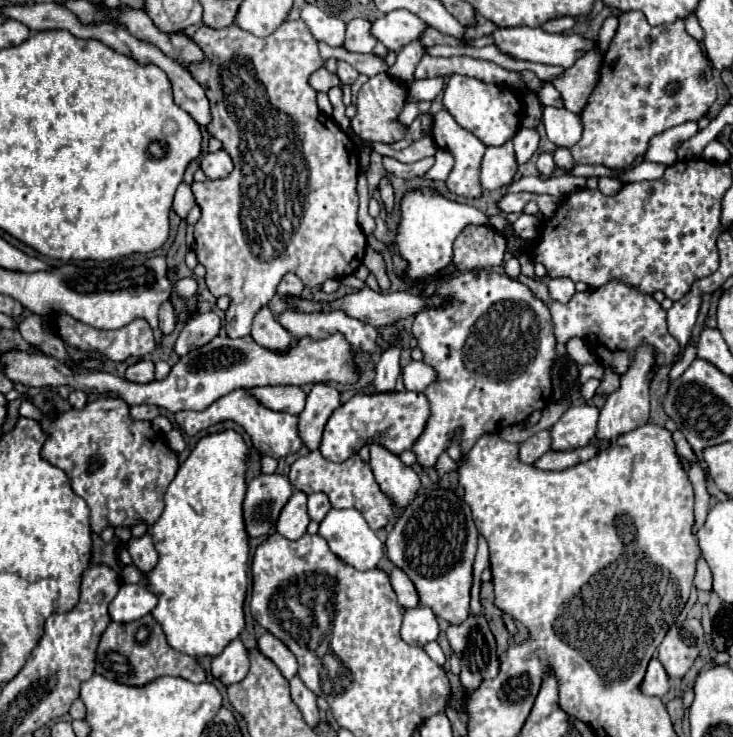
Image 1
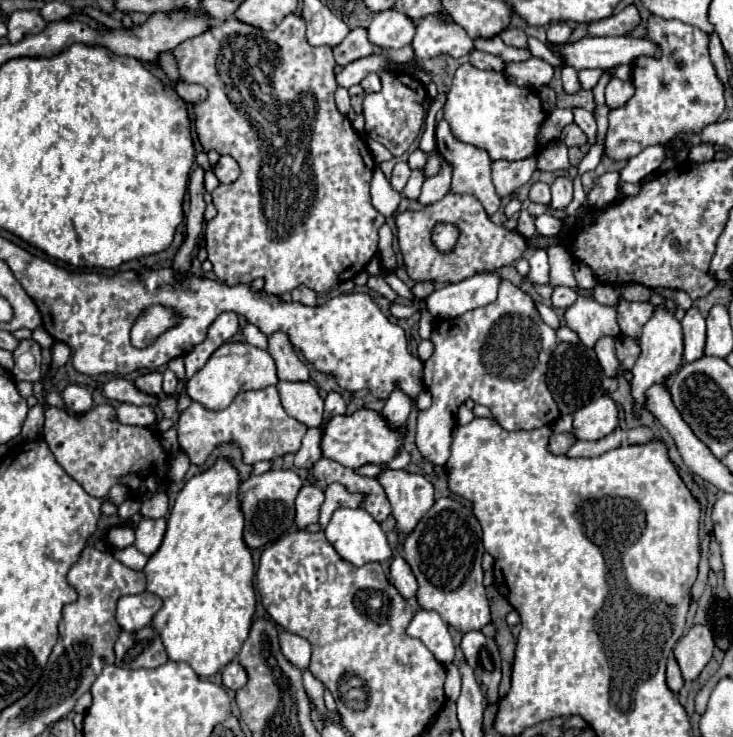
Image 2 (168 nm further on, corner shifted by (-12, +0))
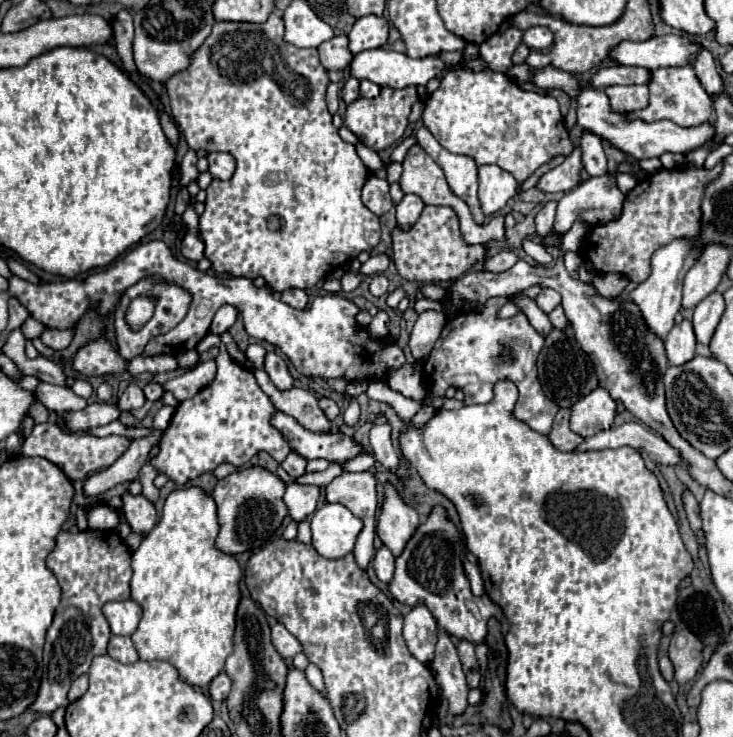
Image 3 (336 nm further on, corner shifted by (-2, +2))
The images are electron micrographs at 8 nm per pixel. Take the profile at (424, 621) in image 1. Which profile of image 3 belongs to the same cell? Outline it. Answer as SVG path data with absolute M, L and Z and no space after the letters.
M424 604L414 606L404 616L404 640L408 650L424 664L434 660L434 650L438 642L438 624Z

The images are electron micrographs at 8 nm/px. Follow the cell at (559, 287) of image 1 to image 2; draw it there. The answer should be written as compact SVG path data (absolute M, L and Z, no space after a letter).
M556 286L552 292L552 306L554 308L570 308L576 302L578 294L576 290L568 288L568 286Z

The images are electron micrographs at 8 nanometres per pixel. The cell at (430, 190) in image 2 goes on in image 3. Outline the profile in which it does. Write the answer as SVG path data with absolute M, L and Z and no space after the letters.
M406 194L402 198L402 202L396 206L396 218L398 218L398 226L402 230L408 230L420 216L424 208L424 202L422 198L418 198L416 194Z

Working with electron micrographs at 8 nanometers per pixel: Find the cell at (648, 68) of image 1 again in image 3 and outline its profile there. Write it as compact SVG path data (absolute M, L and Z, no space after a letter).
M692 62L684 66L668 66L668 68L656 68L650 70L650 80L648 80L648 90L650 90L650 102L642 110L628 112L628 120L644 120L644 122L656 122L656 120L672 120L678 126L698 126L706 122L712 114L712 98L696 78L696 70Z

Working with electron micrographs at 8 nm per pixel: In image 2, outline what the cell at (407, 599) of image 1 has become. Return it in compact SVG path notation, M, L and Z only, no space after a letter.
M394 556L394 558L392 558L390 578L392 578L392 584L396 586L396 590L398 590L406 600L416 596L418 582L416 582L412 570L408 568L408 564L406 564L406 560L404 560L402 556Z

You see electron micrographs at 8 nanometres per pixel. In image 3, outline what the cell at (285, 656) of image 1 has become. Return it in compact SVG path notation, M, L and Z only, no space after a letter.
M280 622L272 628L272 644L274 644L274 648L278 650L278 654L280 654L284 660L290 660L290 658L294 658L298 652L302 652L302 644L298 642L298 638L292 636L292 634L284 628L284 624L280 624Z

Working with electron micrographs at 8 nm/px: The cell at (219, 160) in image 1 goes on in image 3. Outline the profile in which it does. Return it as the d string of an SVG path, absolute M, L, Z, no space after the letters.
M224 152L208 154L208 162L210 162L210 174L216 180L230 180L234 170L236 170L234 158L230 154L224 154Z

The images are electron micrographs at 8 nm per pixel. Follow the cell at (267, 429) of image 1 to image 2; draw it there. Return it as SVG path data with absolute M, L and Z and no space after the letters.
M266 386L262 390L240 392L226 410L218 412L208 410L198 402L192 402L192 406L180 414L178 442L180 450L196 466L202 466L216 446L228 442L234 442L240 448L242 460L246 464L254 464L260 460L274 460L284 454L296 454L300 450L300 442L306 430L306 424L294 420L284 412L278 390L274 386Z

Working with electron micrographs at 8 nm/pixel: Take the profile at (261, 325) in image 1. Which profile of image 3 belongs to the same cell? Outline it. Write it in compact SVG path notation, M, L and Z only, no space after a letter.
M268 352L266 354L266 358L264 358L264 370L268 372L268 376L276 384L276 388L280 388L280 390L292 388L294 378L290 376L286 362L276 352Z

